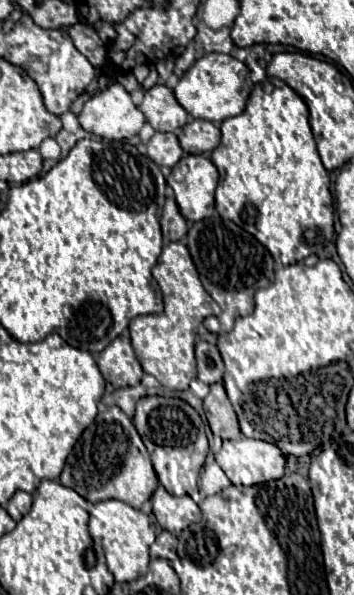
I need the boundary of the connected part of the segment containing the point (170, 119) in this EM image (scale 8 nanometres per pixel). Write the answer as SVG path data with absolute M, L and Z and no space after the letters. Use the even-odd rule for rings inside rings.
M154 85L144 93L140 111L156 131L176 131L190 119L186 109L176 101L174 91L166 85Z

